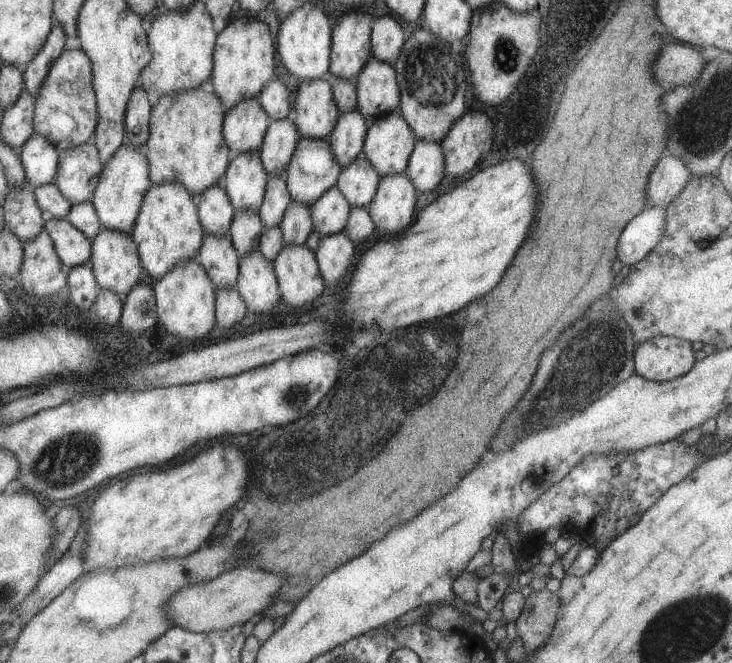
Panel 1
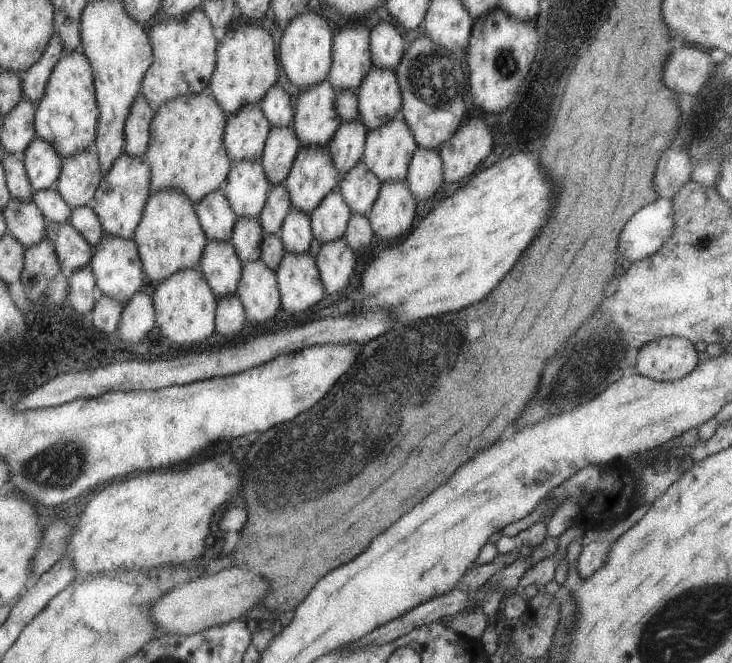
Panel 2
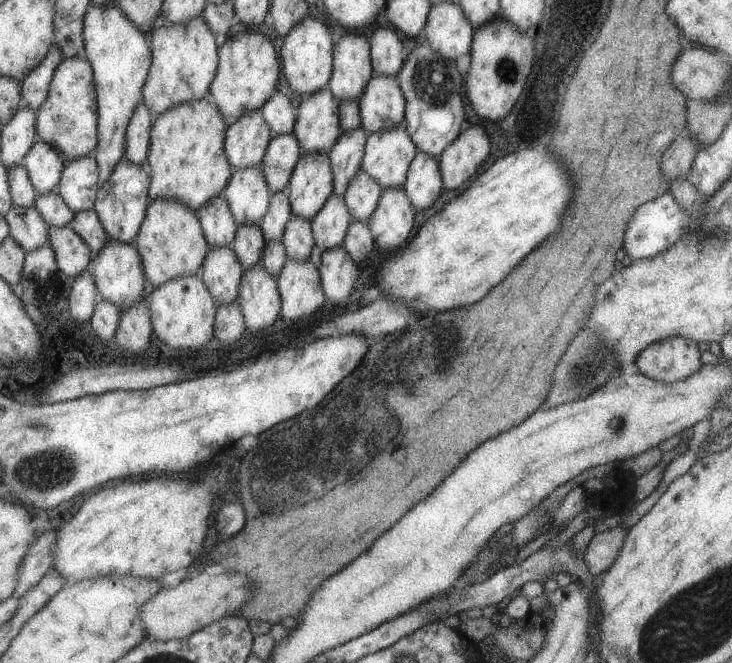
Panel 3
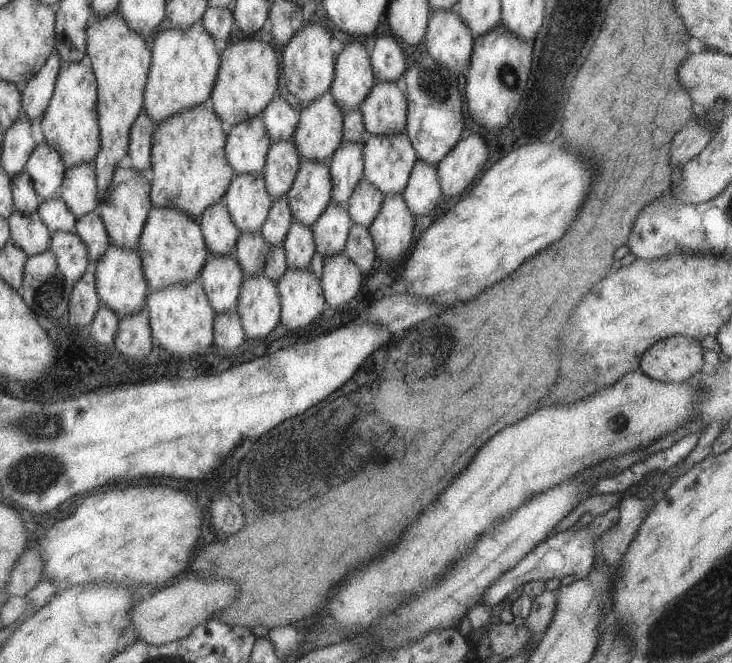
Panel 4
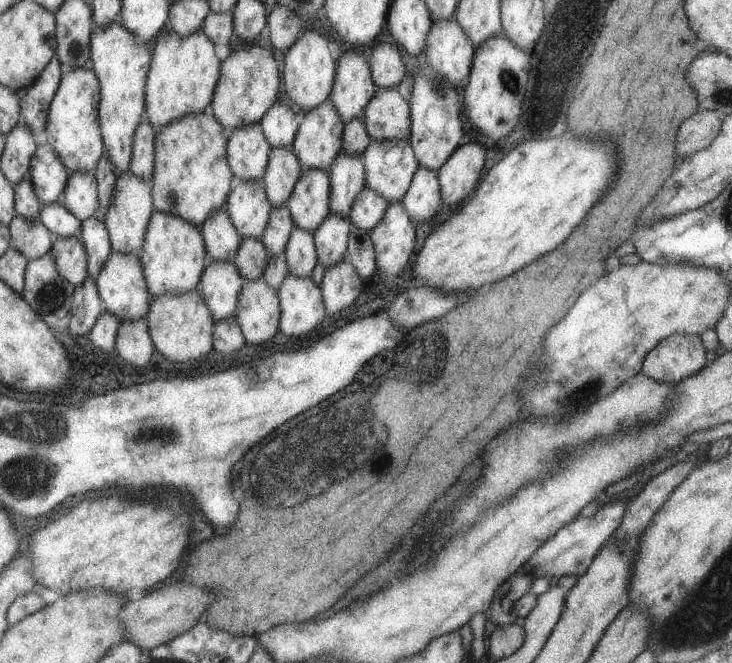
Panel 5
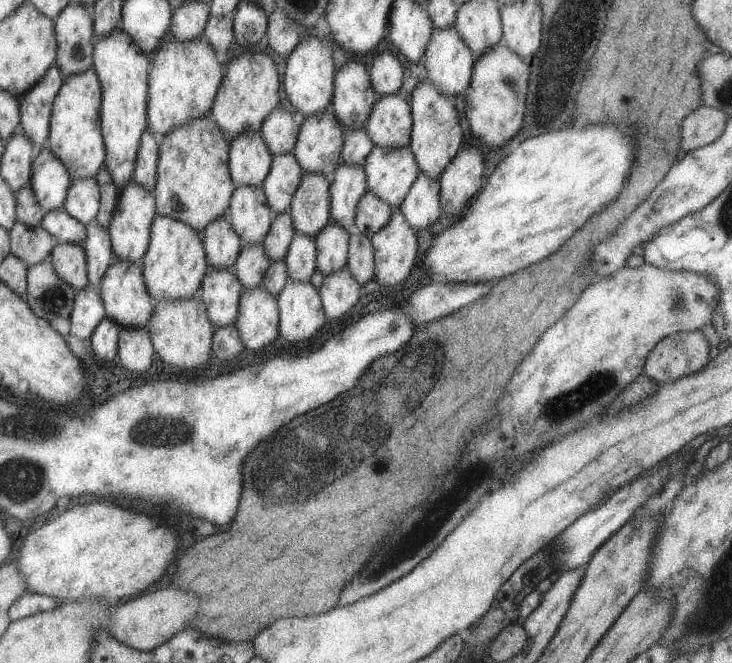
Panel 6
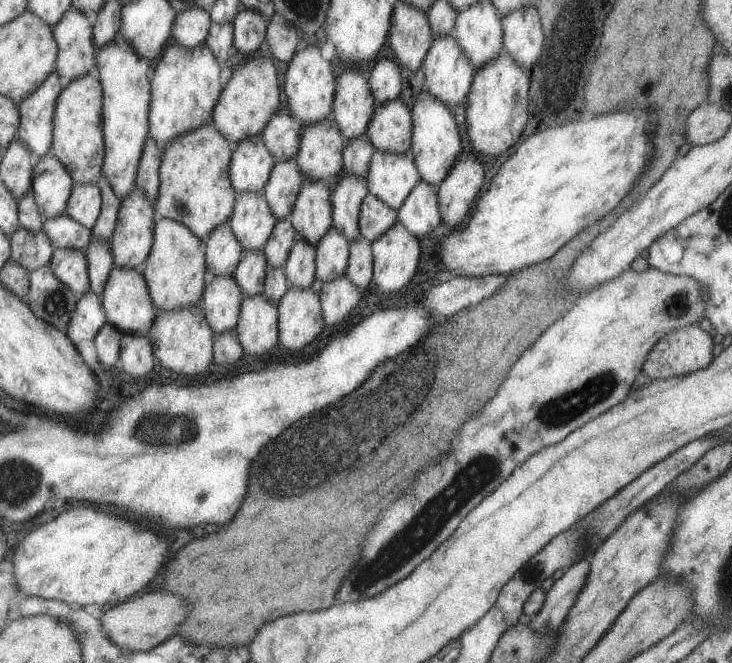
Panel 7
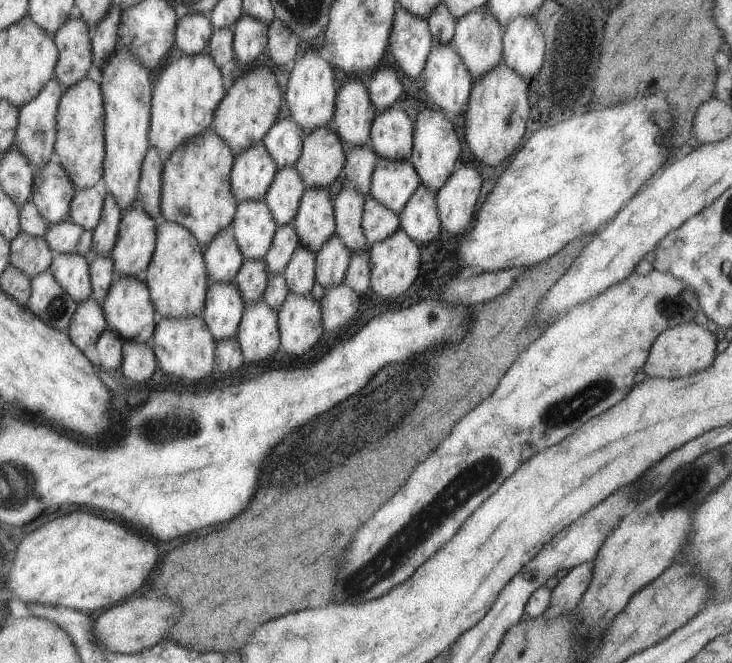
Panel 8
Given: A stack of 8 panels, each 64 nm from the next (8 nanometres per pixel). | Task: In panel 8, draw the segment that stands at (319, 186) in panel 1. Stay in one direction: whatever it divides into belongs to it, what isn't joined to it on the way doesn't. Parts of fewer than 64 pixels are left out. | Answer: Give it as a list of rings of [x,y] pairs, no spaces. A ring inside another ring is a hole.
[[[305,188],[291,224],[301,244],[315,254],[323,242],[335,233],[334,212],[328,189]]]

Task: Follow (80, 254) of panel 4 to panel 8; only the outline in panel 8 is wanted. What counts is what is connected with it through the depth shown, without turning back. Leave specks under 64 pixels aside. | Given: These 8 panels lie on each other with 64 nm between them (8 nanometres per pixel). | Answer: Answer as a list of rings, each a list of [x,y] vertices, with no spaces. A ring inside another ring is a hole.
[[[54,253],[47,268],[49,274],[76,303],[90,296],[91,285],[87,259],[80,254]]]

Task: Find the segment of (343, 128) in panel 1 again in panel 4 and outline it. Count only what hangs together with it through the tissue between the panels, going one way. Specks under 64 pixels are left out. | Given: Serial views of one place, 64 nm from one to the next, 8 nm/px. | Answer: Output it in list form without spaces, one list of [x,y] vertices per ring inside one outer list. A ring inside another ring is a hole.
[[[342,142],[326,161],[332,182],[331,201],[337,204],[346,204],[348,194],[363,177],[362,146],[363,143]]]

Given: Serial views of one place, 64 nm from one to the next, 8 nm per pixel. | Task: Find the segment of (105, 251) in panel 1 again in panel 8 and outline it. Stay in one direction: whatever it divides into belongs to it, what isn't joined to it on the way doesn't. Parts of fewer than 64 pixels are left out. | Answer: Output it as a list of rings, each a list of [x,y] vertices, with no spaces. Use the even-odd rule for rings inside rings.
[[[115,273],[114,280],[111,281],[101,305],[111,332],[122,339],[150,343],[158,316],[156,307],[151,302],[147,285],[141,276],[130,277]]]

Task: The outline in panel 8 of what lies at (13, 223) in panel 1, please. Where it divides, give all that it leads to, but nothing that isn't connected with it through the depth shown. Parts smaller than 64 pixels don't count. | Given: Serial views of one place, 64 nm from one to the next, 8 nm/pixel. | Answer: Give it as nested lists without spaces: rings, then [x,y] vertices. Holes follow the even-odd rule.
[[[21,230],[10,242],[10,263],[29,278],[47,269],[53,255],[44,237],[31,236]]]

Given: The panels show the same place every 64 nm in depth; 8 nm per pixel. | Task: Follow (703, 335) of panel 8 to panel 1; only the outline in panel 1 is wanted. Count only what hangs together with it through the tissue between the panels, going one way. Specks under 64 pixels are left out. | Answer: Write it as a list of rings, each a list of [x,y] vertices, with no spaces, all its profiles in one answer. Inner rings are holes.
[[[655,335],[635,347],[634,374],[648,381],[667,382],[691,370],[696,361],[693,353],[689,341]]]

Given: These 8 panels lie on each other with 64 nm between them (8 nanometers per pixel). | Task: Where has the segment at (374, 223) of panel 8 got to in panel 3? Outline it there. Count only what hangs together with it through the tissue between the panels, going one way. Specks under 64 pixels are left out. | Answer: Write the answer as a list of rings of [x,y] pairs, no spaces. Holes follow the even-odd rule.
[[[359,169],[347,183],[343,202],[353,219],[365,221],[375,210],[382,188],[363,170]]]

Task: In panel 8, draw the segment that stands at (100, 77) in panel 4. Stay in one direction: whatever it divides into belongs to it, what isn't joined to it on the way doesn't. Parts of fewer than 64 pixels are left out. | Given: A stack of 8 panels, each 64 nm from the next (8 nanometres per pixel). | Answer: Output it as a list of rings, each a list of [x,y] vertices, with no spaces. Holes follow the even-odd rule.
[[[118,44],[117,48],[100,66],[104,110],[104,161],[102,179],[106,188],[103,196],[101,216],[92,232],[91,253],[109,255],[117,236],[121,213],[138,194],[138,180],[141,174],[141,163],[150,147],[148,141],[150,100],[152,95],[149,70],[128,52],[126,46]]]

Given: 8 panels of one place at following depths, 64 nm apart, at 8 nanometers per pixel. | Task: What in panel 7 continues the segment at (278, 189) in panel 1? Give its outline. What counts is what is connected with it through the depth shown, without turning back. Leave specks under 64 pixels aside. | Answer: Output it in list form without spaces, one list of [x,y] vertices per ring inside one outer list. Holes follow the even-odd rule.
[[[290,215],[276,219],[273,230],[262,248],[268,267],[278,267],[285,262],[296,238],[297,234],[291,226]]]

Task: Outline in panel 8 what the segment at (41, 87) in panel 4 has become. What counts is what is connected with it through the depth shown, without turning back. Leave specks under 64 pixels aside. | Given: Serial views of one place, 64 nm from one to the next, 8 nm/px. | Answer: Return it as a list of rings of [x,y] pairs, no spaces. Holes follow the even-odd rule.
[[[50,78],[41,90],[29,102],[18,109],[18,123],[14,132],[14,143],[20,153],[27,158],[33,168],[42,167],[47,161],[54,158],[53,145],[56,139],[56,120],[58,100],[61,98],[62,87],[58,80]]]

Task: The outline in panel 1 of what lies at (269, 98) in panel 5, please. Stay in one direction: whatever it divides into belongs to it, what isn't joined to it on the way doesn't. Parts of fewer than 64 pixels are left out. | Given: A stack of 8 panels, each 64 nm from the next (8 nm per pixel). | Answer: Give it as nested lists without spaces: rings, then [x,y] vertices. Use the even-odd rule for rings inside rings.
[[[233,18],[216,34],[211,69],[211,86],[213,94],[221,101],[224,111],[236,102],[255,97],[263,85],[274,75],[275,48],[267,25],[253,18]]]

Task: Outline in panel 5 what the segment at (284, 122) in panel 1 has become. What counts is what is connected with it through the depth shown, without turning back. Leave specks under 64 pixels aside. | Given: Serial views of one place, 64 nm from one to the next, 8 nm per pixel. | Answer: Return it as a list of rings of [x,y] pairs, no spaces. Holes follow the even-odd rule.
[[[291,146],[271,147],[262,176],[264,191],[272,207],[285,204],[303,168]]]

